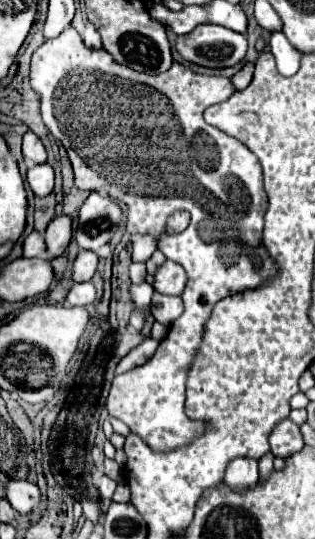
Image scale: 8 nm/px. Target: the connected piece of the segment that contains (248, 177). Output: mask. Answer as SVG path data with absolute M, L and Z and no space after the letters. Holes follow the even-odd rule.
M69 25L59 37L47 39L31 57L31 87L41 99L41 115L49 133L63 143L75 171L75 185L87 191L101 191L119 187L127 193L127 231L147 233L157 237L157 249L187 271L187 287L183 293L185 311L179 323L171 323L167 337L159 343L155 355L127 373L115 375L107 411L111 417L121 419L131 433L139 435L153 451L167 453L187 445L203 435L207 423L190 420L185 411L185 377L195 359L195 351L203 341L205 323L217 301L257 287L263 279L275 275L275 265L267 255L261 233L263 215L267 209L267 195L263 189L261 165L255 155L237 139L219 133L203 121L203 111L209 105L227 101L235 87L229 77L199 75L181 63L173 63L169 71L147 75L117 63L103 47L93 49L81 41L81 35ZM177 211L191 213L191 225L181 233L165 233L167 219Z

